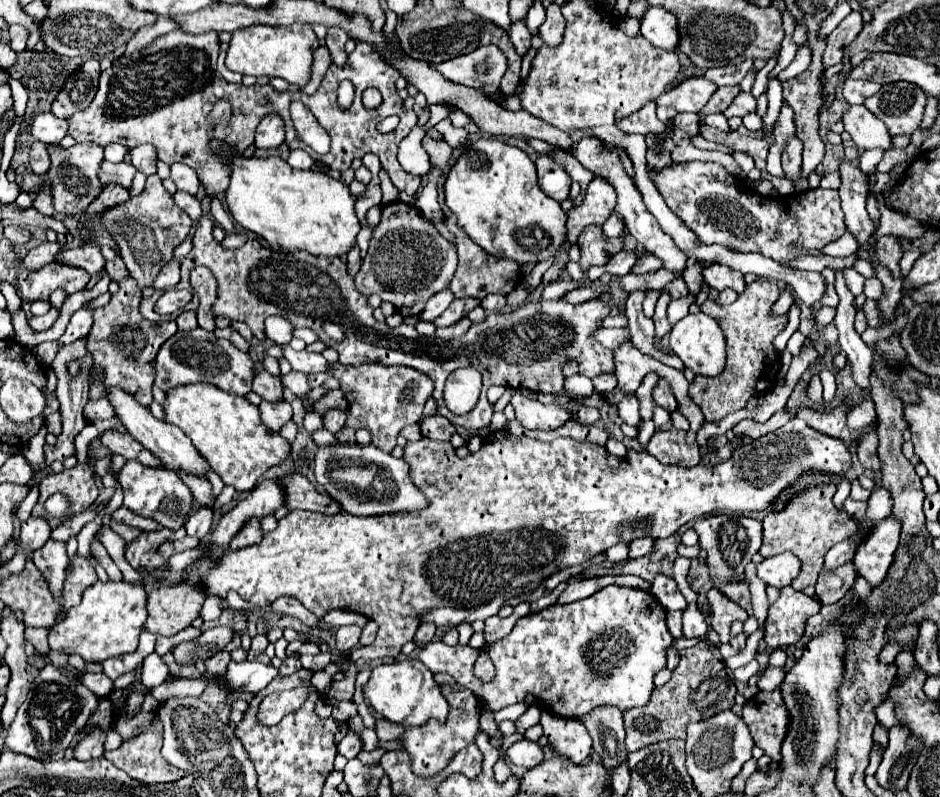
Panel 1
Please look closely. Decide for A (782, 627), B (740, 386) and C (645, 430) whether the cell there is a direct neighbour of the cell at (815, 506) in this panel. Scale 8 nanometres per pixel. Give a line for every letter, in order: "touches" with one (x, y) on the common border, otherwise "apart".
A: touches (795, 589)
B: apart
C: apart

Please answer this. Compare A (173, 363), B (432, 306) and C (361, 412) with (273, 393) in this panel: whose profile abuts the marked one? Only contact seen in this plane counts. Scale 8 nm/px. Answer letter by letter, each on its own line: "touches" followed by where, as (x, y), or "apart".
A: touches (252, 381)
B: apart
C: apart

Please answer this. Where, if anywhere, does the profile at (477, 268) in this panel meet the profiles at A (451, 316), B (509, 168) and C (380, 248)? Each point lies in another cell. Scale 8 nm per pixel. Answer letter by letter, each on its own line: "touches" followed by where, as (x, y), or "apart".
A: touches (468, 297)
B: touches (479, 244)
C: touches (456, 265)

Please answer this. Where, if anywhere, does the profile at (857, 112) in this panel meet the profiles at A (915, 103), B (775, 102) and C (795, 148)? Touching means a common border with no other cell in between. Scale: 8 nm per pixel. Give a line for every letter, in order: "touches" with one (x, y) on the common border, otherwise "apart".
A: touches (878, 118)
B: apart
C: apart

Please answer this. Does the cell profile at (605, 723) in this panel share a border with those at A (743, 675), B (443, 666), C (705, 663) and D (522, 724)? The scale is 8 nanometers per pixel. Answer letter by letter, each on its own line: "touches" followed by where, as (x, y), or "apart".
A: apart
B: touches (601, 705)
C: touches (624, 733)
D: apart

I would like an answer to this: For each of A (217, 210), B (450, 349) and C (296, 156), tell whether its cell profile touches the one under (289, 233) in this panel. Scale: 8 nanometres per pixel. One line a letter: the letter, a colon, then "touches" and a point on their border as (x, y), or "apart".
A: touches (232, 218)
B: touches (303, 250)
C: touches (297, 168)

